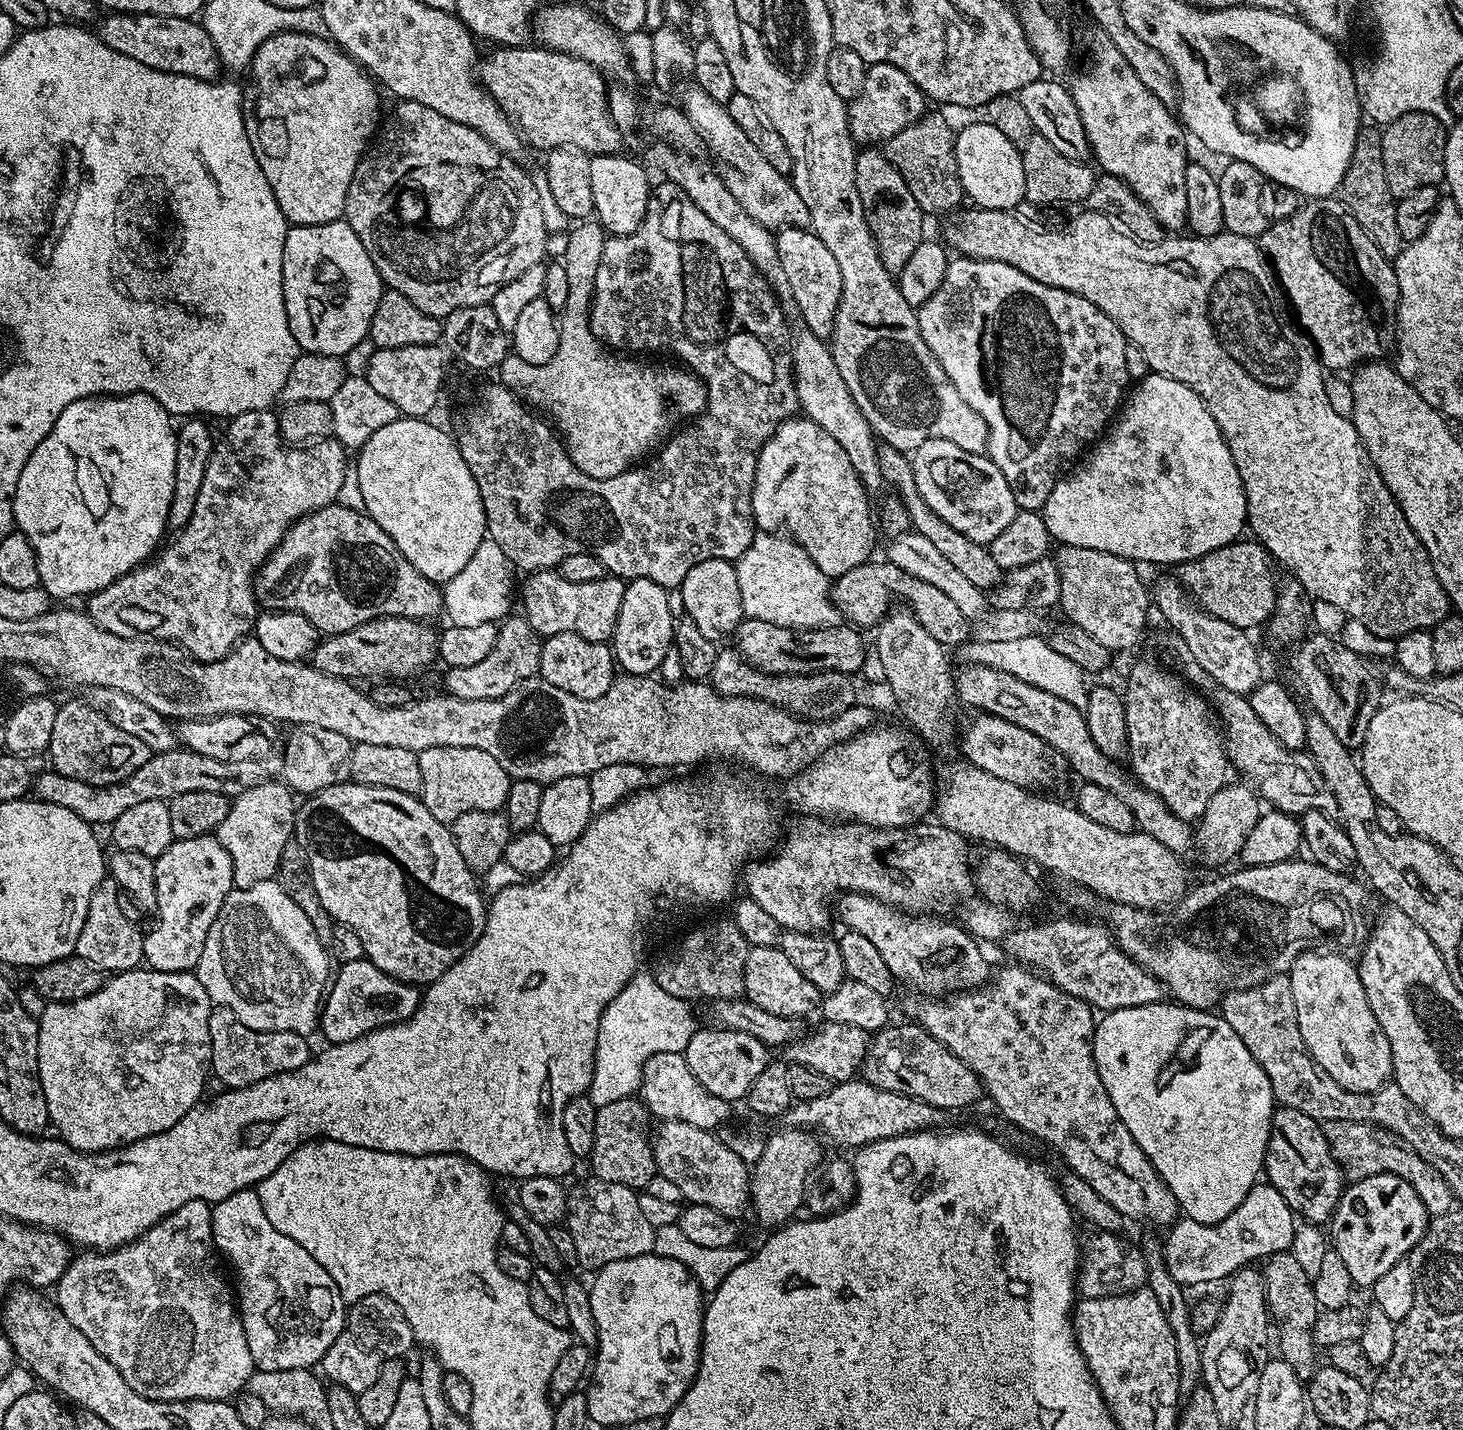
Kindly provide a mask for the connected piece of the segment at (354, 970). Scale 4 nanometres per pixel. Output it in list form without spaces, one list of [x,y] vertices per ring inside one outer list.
[[[367,958],[355,960],[349,964],[340,964],[338,970],[340,973],[337,976],[335,973],[334,979],[327,989],[326,999],[323,1001],[318,1021],[319,1031],[321,1033],[324,1031],[325,1041],[328,1044],[350,1042],[354,1038],[362,1038],[379,1028],[390,1028],[393,1025],[402,1024],[409,1020],[420,1007],[422,992],[419,987],[406,984],[394,976],[388,976],[382,970],[378,970],[378,966],[371,964]]]

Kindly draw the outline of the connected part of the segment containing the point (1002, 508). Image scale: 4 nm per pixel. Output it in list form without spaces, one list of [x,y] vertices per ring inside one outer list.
[[[928,440],[911,457],[914,482],[926,506],[974,544],[991,545],[1016,517],[1016,499],[1002,470],[987,455],[967,452],[954,442]]]

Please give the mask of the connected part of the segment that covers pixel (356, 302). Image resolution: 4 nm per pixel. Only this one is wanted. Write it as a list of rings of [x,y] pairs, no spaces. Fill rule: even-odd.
[[[341,218],[331,220],[325,224],[302,224],[289,227],[288,237],[284,243],[282,278],[284,279],[284,309],[286,310],[286,318],[288,319],[288,329],[290,330],[290,334],[294,334],[296,347],[301,353],[307,354],[313,352],[319,356],[339,356],[344,358],[347,357],[347,352],[354,351],[363,340],[367,341],[369,339],[368,331],[372,325],[372,319],[378,310],[378,304],[385,294],[386,285],[380,279],[380,275],[370,258],[370,254],[366,254],[366,246],[362,246],[362,242],[358,242],[358,234],[354,234],[354,230],[349,226],[347,220]]]

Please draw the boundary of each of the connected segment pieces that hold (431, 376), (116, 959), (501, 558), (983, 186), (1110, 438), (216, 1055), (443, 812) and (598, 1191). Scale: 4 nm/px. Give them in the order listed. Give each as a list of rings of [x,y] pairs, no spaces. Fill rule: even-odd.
[[[427,344],[426,346],[404,346],[402,348],[376,348],[373,351],[373,356],[368,360],[368,372],[366,371],[366,378],[370,382],[370,386],[374,386],[374,390],[378,390],[378,394],[382,394],[382,398],[392,402],[396,407],[397,413],[403,414],[408,418],[424,418],[429,414],[428,411],[435,406],[440,400],[440,387],[444,384],[444,356],[446,360],[446,352],[440,344]]]
[[[102,882],[97,886],[90,898],[90,910],[82,926],[82,934],[78,934],[76,943],[75,955],[104,974],[131,972],[144,959],[141,929],[136,929],[131,918],[124,913],[119,895],[121,896],[121,893],[115,883]]]
[[[484,538],[484,541],[480,541],[473,547],[473,550],[469,553],[468,559],[461,565],[460,569],[445,586],[442,588],[442,598],[444,602],[443,611],[445,617],[448,616],[448,622],[453,627],[458,626],[480,626],[486,624],[499,623],[503,621],[511,611],[510,604],[512,598],[510,595],[505,594],[506,584],[508,582],[508,572],[510,573],[511,564],[506,558],[506,554],[502,553],[502,548],[498,546],[496,542],[490,538]]]
[[[989,122],[968,124],[955,133],[952,156],[957,166],[957,177],[963,188],[963,195],[976,203],[980,210],[998,208],[1015,209],[1016,203],[1024,200],[1024,171],[1021,149],[1018,144],[1006,138],[997,126]]]
[[[1148,374],[1148,377],[1136,389],[1134,388],[1127,393],[1111,427],[1091,445],[1087,453],[1088,460],[1081,459],[1079,461],[1081,464],[1069,476],[1061,475],[1053,484],[1042,509],[1045,517],[1052,518],[1048,520],[1049,537],[1053,541],[1061,540],[1059,543],[1064,546],[1105,551],[1106,554],[1122,556],[1133,562],[1145,560],[1148,564],[1173,564],[1173,566],[1185,564],[1188,560],[1196,560],[1200,556],[1210,554],[1222,546],[1233,544],[1236,540],[1241,539],[1243,532],[1240,531],[1245,531],[1250,507],[1246,502],[1244,483],[1238,474],[1238,466],[1234,466],[1234,458],[1230,454],[1228,443],[1225,442],[1224,435],[1220,432],[1218,422],[1214,422],[1210,410],[1204,404],[1204,399],[1190,386],[1178,382],[1175,375],[1172,374]],[[1067,512],[1072,512],[1076,520],[1054,520],[1052,517],[1064,516]]]
[[[213,1007],[210,1014],[212,1058],[210,1072],[224,1083],[225,1089],[249,1088],[271,1076],[298,1070],[310,1058],[309,1041],[293,1032],[259,1032],[250,1030],[234,1018],[228,1008]]]
[[[434,746],[418,755],[422,776],[418,796],[438,822],[451,825],[453,820],[470,810],[496,812],[507,805],[513,779],[506,774],[506,770],[502,770],[502,766],[498,766],[498,758],[494,758],[494,754],[458,746]]]
[[[588,1178],[585,1184],[578,1185],[576,1189],[573,1187],[569,1191],[567,1224],[577,1262],[584,1268],[592,1268],[591,1270],[605,1268],[610,1262],[649,1255],[653,1251],[652,1243],[658,1236],[657,1229],[652,1228],[650,1222],[646,1222],[645,1216],[642,1215],[642,1210],[638,1207],[637,1193],[633,1189],[597,1178]]]

